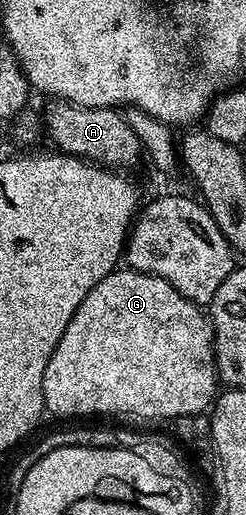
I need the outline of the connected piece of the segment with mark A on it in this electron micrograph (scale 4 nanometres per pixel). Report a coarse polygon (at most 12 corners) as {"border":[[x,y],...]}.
{"border":[[50,104],[58,152],[129,169],[143,148],[112,107]]}

